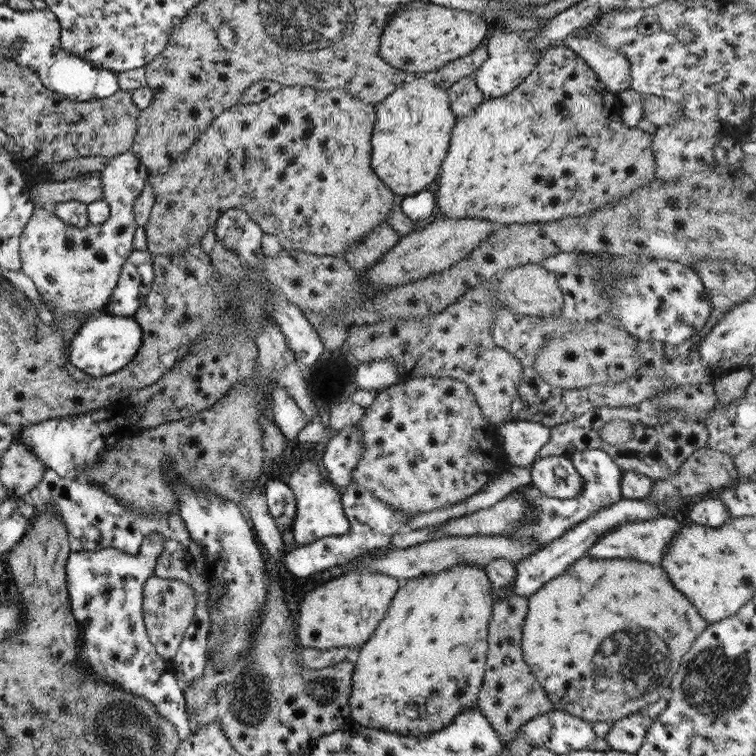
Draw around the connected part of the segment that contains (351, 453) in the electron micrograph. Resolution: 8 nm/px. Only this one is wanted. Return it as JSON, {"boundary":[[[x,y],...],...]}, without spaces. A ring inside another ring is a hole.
{"boundary":[[[356,425],[337,431],[338,434],[329,443],[325,443],[321,459],[329,482],[345,488],[351,482],[349,473],[353,471],[355,463],[363,453],[360,442],[361,432]]]}

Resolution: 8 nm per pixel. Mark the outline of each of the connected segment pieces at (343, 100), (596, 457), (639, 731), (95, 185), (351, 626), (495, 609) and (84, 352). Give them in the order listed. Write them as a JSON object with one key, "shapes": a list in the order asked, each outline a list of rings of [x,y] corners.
{"shapes":[[[[291,86],[282,87],[279,92],[275,92],[273,96],[265,98],[262,102],[252,104],[238,103],[217,115],[207,129],[202,131],[199,136],[195,137],[193,145],[182,152],[181,159],[172,161],[163,173],[151,173],[147,175],[145,184],[149,184],[156,193],[156,200],[151,207],[149,219],[145,223],[145,236],[147,240],[146,250],[151,255],[174,256],[179,251],[185,251],[187,246],[200,241],[205,232],[211,228],[220,215],[229,210],[229,208],[239,208],[249,215],[254,223],[259,225],[263,233],[271,234],[277,237],[281,248],[285,251],[291,249],[307,252],[307,254],[340,256],[345,252],[345,248],[353,246],[361,238],[365,238],[377,226],[381,226],[383,222],[389,220],[391,216],[391,208],[400,202],[401,198],[397,198],[390,188],[387,188],[383,182],[377,178],[377,175],[370,166],[371,144],[370,136],[375,124],[375,106],[360,102],[348,96],[345,90],[341,88],[333,88],[333,90],[315,90],[315,88],[307,86]]],[[[598,449],[583,450],[571,454],[568,458],[573,468],[583,478],[581,493],[575,496],[575,498],[563,498],[561,500],[559,498],[547,498],[547,496],[543,496],[533,484],[518,487],[517,489],[520,489],[521,493],[525,495],[525,499],[531,503],[531,509],[537,511],[539,518],[537,518],[537,522],[523,522],[521,526],[517,526],[517,528],[501,534],[503,537],[515,537],[515,539],[523,537],[527,541],[533,539],[537,543],[547,544],[558,536],[561,536],[565,531],[573,528],[577,523],[597,513],[599,509],[611,506],[614,502],[622,499],[619,484],[621,482],[622,470],[611,460],[611,457],[607,453]]],[[[666,696],[659,697],[655,702],[645,705],[637,712],[631,713],[616,721],[610,721],[611,727],[607,729],[602,742],[609,744],[609,749],[617,752],[635,754],[643,742],[643,737],[653,723],[653,719],[665,709]]],[[[100,172],[85,173],[63,182],[35,182],[29,189],[28,196],[32,204],[45,204],[65,201],[91,203],[103,198]]],[[[347,572],[345,575],[315,582],[315,588],[305,592],[297,603],[298,621],[296,636],[304,648],[319,650],[331,648],[359,648],[367,642],[371,632],[377,628],[381,618],[385,616],[393,595],[398,590],[395,578],[379,574],[379,572]]],[[[507,593],[495,600],[487,624],[488,647],[476,704],[501,742],[513,740],[519,726],[531,720],[533,716],[541,715],[553,708],[544,688],[535,680],[529,666],[523,662],[521,627],[527,609],[526,597]]],[[[104,311],[82,323],[76,336],[70,340],[68,359],[81,372],[91,378],[113,374],[124,368],[141,347],[142,333],[132,317],[110,315]]]]}

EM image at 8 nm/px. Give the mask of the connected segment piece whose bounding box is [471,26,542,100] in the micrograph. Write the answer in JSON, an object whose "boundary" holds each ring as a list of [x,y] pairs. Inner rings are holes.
{"boundary":[[[503,26],[493,31],[486,44],[486,60],[471,74],[475,80],[475,86],[483,94],[484,100],[505,96],[511,92],[511,89],[517,87],[523,81],[523,77],[527,76],[527,73],[531,72],[531,69],[537,65],[542,49],[535,50],[529,41],[531,40],[523,37],[522,31],[507,32]]]}

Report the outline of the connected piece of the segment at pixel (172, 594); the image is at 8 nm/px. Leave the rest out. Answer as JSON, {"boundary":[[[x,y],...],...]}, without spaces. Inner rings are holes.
{"boundary":[[[151,576],[143,583],[141,596],[142,619],[147,638],[155,648],[155,652],[168,662],[173,659],[179,640],[195,616],[196,600],[193,589],[177,580]]]}

